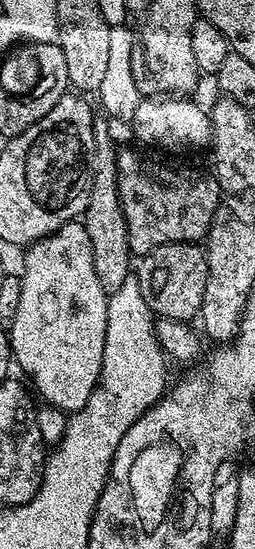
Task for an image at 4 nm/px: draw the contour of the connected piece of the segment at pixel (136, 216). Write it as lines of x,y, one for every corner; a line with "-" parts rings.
121,150
117,154
116,180
128,230
128,249
136,257
158,245
203,240
222,206
220,184
211,174
203,175
192,167
167,167
143,159
136,151

